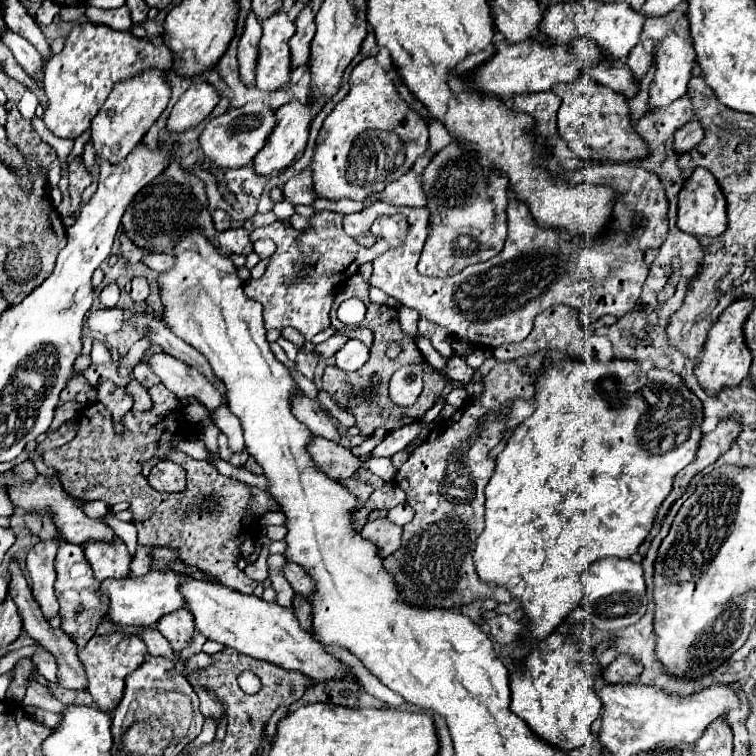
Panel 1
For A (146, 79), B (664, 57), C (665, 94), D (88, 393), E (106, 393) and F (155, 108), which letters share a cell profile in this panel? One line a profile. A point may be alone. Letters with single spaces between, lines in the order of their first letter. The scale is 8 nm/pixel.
A F
B C
D
E

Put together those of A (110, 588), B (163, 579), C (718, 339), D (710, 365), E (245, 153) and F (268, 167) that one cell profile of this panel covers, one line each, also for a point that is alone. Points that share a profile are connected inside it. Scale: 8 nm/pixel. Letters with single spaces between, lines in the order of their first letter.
A B
C D
E
F

